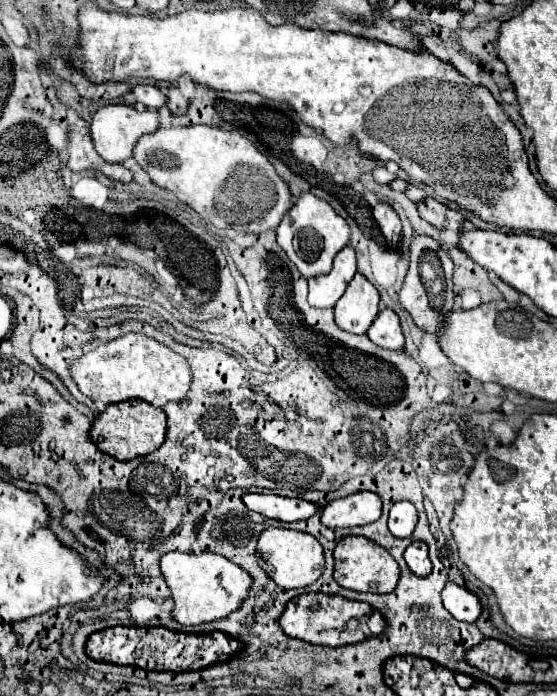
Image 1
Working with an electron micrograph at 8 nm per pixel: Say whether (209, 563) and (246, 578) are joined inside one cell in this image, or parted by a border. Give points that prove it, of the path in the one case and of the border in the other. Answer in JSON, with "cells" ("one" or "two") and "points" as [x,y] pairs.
{"cells":"one","points":[[231,571]]}

